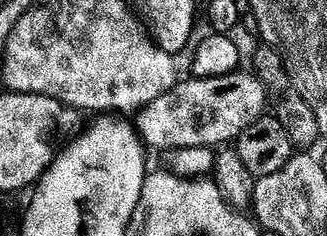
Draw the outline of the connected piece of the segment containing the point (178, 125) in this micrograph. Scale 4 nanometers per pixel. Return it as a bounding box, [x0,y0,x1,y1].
[137,74,234,151]

